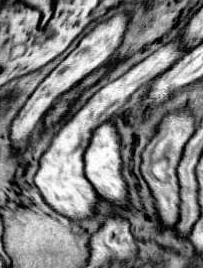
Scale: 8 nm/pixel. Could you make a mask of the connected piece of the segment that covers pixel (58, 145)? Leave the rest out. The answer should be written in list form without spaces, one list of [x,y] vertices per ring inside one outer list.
[[[174,39],[172,43],[164,45],[162,49],[154,51],[152,55],[148,55],[142,63],[134,65],[128,73],[124,73],[122,77],[118,77],[116,81],[108,83],[106,87],[102,87],[98,93],[94,93],[88,103],[76,111],[70,121],[66,121],[60,131],[54,135],[50,147],[42,153],[40,157],[40,167],[34,175],[34,183],[40,189],[44,201],[58,213],[70,217],[70,219],[86,219],[92,215],[92,209],[96,205],[96,191],[94,187],[88,183],[88,179],[84,177],[84,151],[92,139],[92,131],[96,127],[100,127],[102,123],[106,123],[106,119],[112,117],[112,113],[116,113],[126,101],[128,97],[140,89],[142,85],[150,83],[150,79],[154,79],[156,75],[160,75],[162,71],[166,71],[172,63],[176,63],[176,59],[180,59],[180,55],[184,55],[182,43],[180,39]]]

